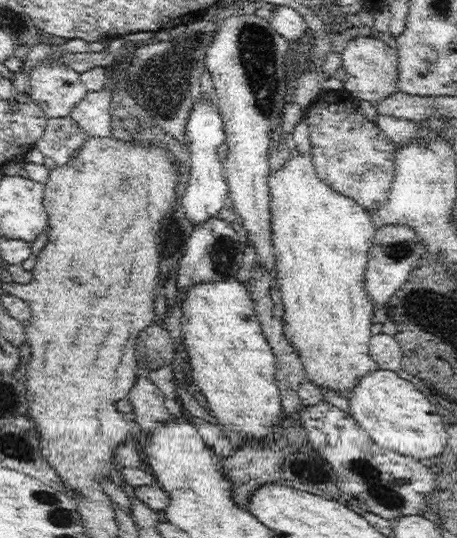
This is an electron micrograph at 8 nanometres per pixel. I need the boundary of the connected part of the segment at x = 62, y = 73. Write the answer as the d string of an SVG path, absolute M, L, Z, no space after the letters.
M82 38L67 39L67 42L61 45L61 50L51 54L49 57L45 58L41 62L38 62L35 66L31 68L30 74L30 97L37 103L37 106L45 112L48 118L59 118L66 117L73 112L73 108L77 106L77 102L87 94L87 87L81 84L80 73L64 64L58 62L58 58L65 53L84 53L87 52L89 41Z

